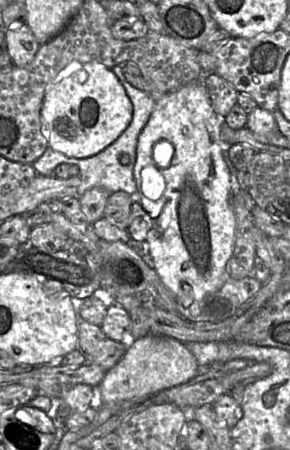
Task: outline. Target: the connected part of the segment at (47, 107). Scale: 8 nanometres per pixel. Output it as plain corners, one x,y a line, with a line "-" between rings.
72,62
49,83
41,118
48,146
68,157
93,156
112,144
128,127
133,105
111,68
90,62

